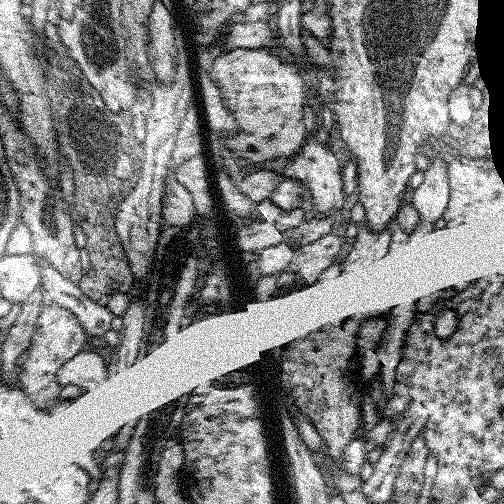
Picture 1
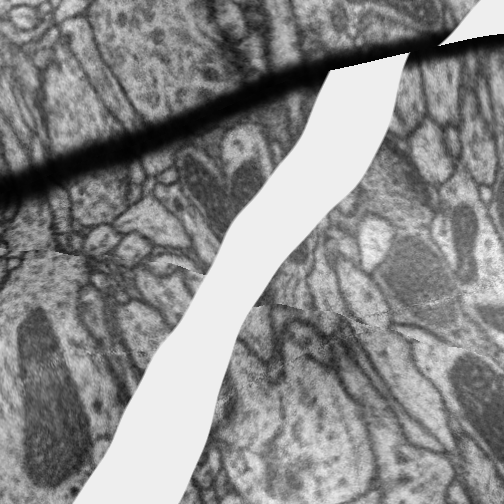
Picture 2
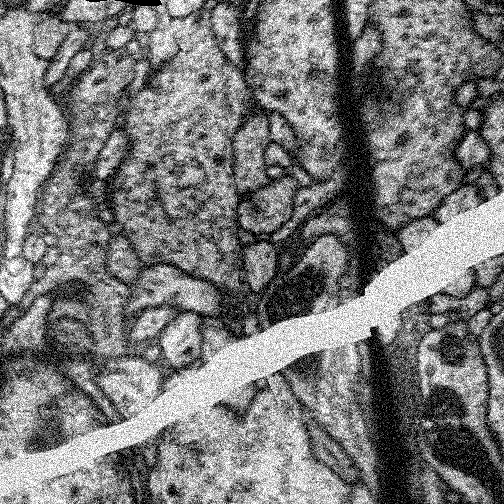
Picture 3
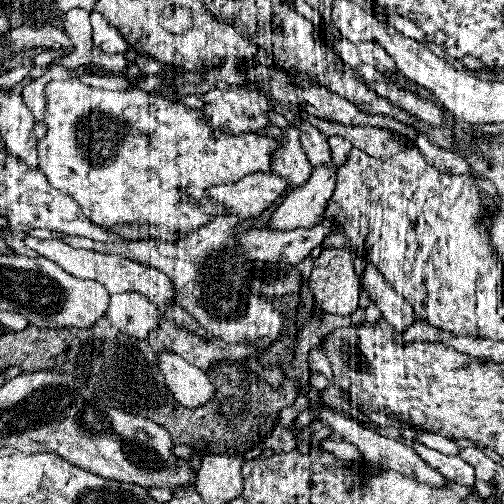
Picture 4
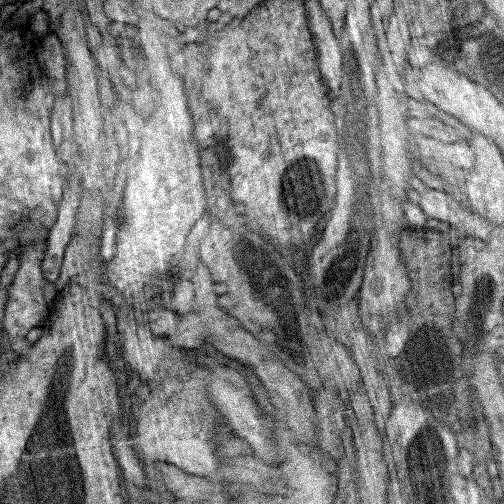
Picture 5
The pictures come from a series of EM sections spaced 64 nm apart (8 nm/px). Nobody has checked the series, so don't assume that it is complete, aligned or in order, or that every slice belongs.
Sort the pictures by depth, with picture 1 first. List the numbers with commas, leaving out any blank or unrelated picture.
1, 5, 2, 4, 3

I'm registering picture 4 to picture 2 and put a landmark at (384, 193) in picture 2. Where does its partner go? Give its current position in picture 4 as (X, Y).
(217, 414)

